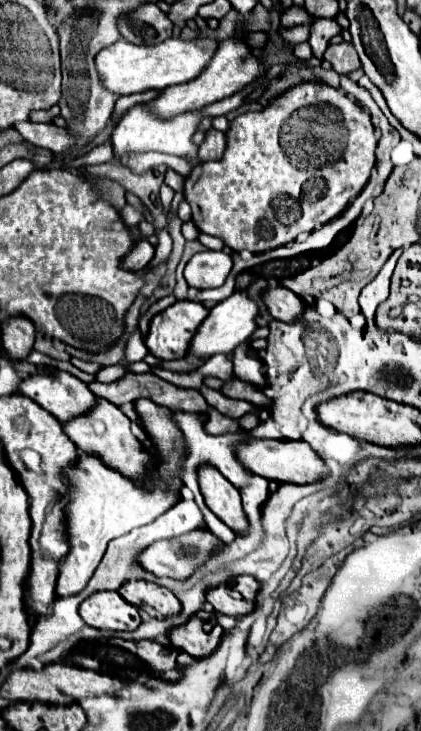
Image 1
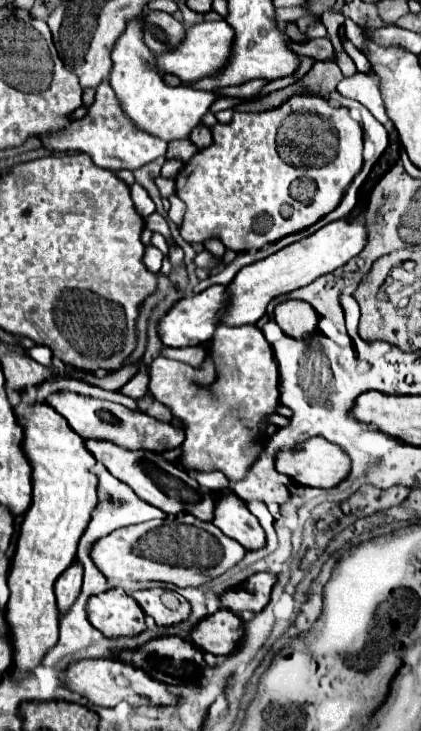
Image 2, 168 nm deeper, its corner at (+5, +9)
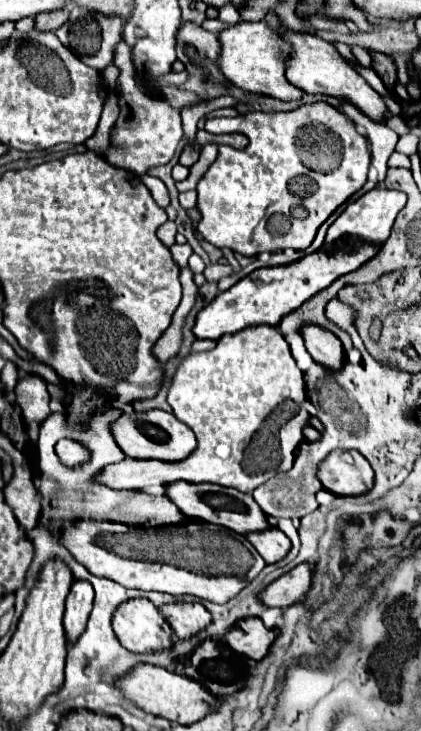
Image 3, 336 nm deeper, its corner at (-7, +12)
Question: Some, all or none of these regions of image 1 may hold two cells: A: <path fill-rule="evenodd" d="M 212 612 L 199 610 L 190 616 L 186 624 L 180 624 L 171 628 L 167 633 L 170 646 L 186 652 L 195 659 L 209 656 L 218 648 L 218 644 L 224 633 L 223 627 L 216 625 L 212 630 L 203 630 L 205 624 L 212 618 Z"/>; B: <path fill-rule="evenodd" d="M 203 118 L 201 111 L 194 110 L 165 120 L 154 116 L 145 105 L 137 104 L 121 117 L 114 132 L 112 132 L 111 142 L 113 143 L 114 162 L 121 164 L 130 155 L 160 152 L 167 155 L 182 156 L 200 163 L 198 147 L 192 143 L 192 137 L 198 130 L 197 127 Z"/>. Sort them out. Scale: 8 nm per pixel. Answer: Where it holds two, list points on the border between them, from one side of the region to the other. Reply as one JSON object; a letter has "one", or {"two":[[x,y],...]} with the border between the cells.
{"A":"one","B":"one"}

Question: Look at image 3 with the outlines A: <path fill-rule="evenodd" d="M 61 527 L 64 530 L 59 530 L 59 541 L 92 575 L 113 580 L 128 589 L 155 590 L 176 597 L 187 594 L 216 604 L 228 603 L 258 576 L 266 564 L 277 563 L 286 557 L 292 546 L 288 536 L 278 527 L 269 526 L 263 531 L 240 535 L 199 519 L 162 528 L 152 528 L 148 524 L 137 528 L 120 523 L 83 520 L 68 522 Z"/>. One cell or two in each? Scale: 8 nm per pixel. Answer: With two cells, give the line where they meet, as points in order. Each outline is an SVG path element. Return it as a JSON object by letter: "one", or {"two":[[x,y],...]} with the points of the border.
{"A":{"two":[[245,535],[245,538],[259,553],[265,564]]}}

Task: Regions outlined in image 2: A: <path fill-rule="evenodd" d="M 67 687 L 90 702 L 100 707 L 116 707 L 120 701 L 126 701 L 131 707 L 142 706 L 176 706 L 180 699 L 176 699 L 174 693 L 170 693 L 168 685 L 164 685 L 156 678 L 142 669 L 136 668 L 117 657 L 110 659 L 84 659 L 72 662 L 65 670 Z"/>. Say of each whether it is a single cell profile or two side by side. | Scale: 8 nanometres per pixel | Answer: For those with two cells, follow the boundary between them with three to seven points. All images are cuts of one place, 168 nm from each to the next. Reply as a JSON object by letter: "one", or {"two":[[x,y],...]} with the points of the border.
{"A":"one"}

